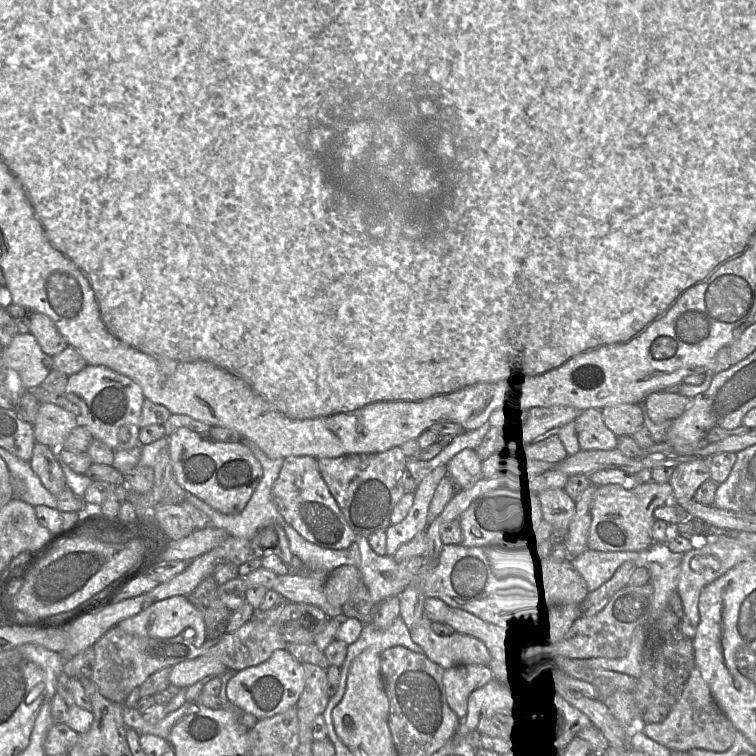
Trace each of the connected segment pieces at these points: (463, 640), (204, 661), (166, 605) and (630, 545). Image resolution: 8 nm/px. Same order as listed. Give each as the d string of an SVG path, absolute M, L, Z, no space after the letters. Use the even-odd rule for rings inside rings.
M426 616L413 625L410 636L414 643L418 644L423 653L432 661L448 669L459 665L483 665L489 666L492 657L485 644L465 633L453 632L451 635L439 636L431 629L431 622Z
M210 656L180 662L170 668L169 683L187 688L208 675L221 676L228 668L218 659Z
M173 596L158 601L139 614L119 622L116 627L127 633L150 638L167 639L182 634L187 628L194 630L190 642L200 647L206 641L206 627L202 613L189 601L186 596Z
M648 482L632 489L620 485L598 486L592 506L592 521L588 536L588 549L596 551L647 550L653 543L652 527L656 521L654 511L673 501L670 483Z

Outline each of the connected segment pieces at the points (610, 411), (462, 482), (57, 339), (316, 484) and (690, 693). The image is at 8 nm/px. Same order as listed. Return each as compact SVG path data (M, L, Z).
M618 404L600 411L605 425L617 437L632 436L644 424L644 412L640 404Z
M464 449L448 461L447 475L457 490L469 488L479 480L480 461L473 449Z
M33 312L30 316L30 333L38 341L41 349L49 356L56 356L67 347L67 342L54 322L45 314Z
M311 456L284 458L272 489L273 501L289 526L307 541L326 549L345 549L357 534L348 525Z
M697 667L692 669L679 699L670 708L667 718L658 723L642 721L638 729L642 729L648 737L670 750L680 751L697 748L723 752L731 747L736 734L736 728L713 698Z

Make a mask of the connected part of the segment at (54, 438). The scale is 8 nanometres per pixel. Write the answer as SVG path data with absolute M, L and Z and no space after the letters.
M40 403L33 423L35 440L51 449L58 449L78 424L78 418L71 412L55 404Z

